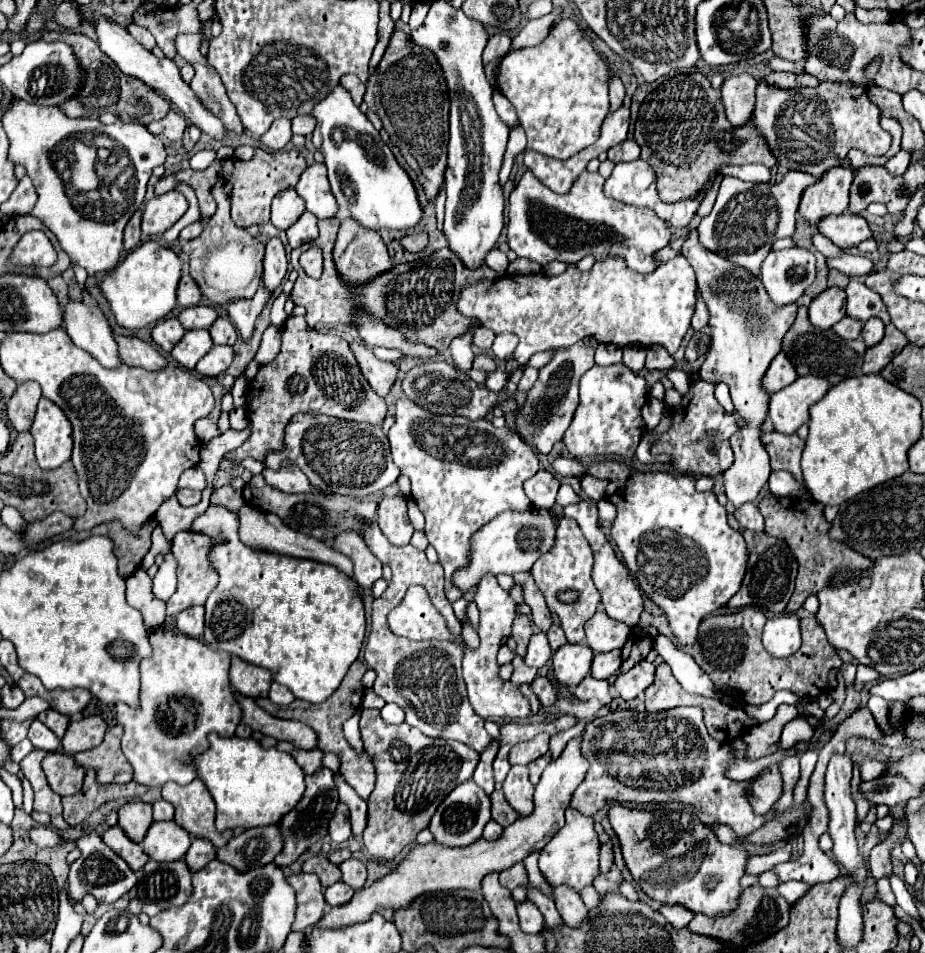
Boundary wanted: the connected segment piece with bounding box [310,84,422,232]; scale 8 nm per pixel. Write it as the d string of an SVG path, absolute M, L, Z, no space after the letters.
M338 84L310 114L316 120L312 144L324 154L328 180L338 206L342 204L352 218L372 230L386 228L406 232L414 228L422 218L414 184L396 162L390 148L380 140L380 132L372 126L368 116L352 102L348 90Z

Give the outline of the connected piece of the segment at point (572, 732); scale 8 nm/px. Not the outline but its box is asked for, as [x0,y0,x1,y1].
[550,722,586,760]

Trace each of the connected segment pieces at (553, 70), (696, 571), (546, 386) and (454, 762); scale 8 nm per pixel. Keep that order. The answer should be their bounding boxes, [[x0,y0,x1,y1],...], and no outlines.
[[496,18,610,160],[552,458,748,644],[516,338,598,456],[360,710,480,860]]

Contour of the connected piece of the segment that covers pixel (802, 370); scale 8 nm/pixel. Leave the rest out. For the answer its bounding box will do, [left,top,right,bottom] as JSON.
[784,306,866,386]

